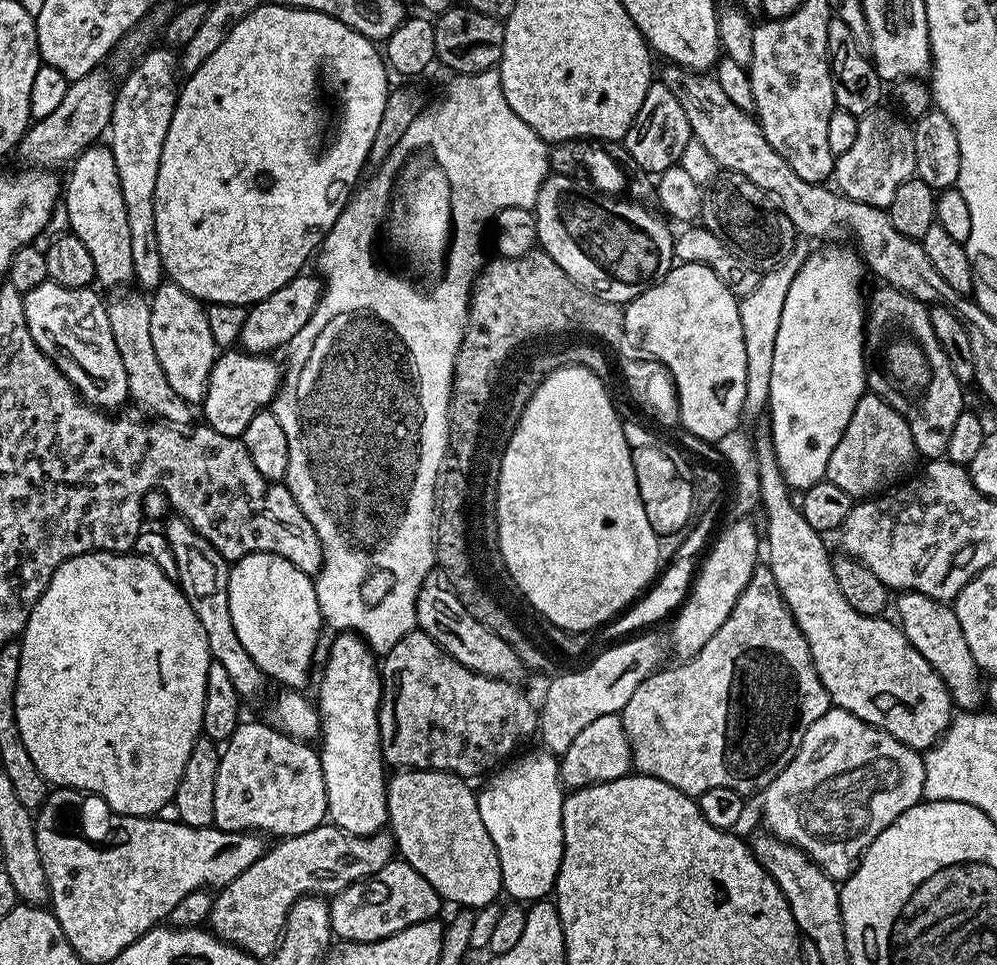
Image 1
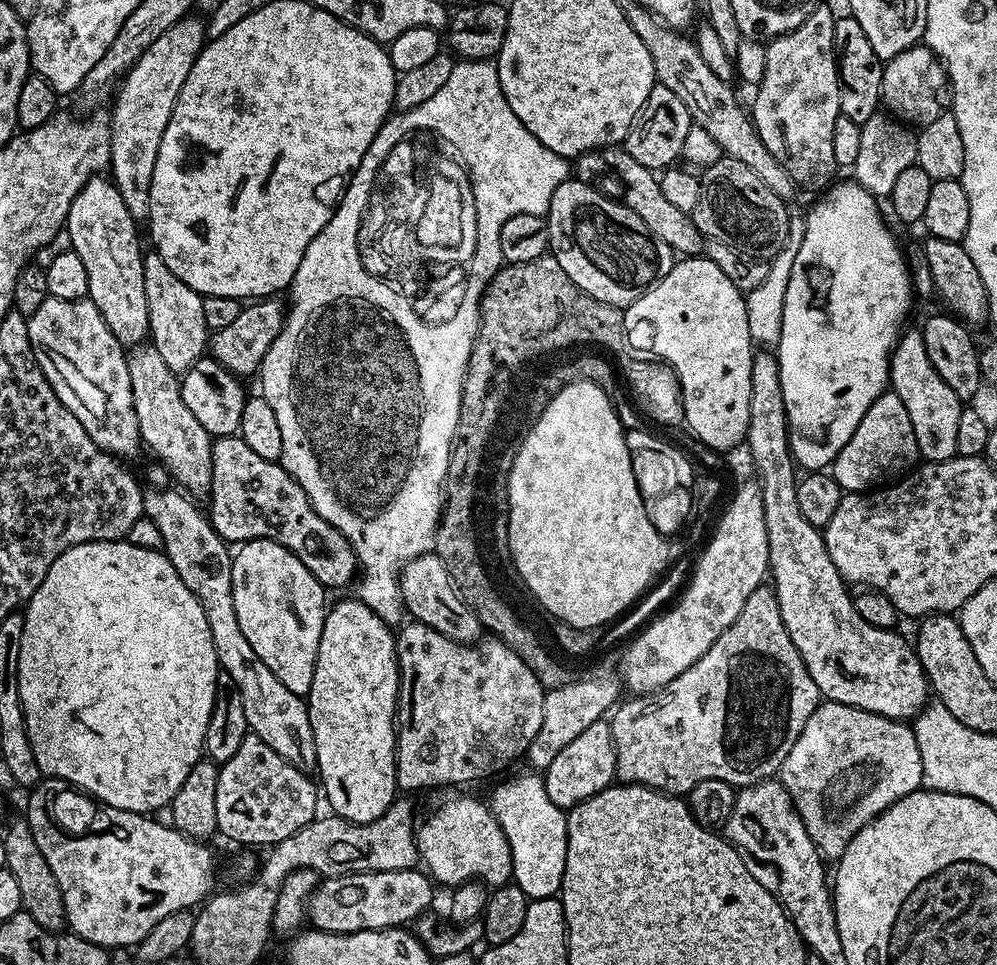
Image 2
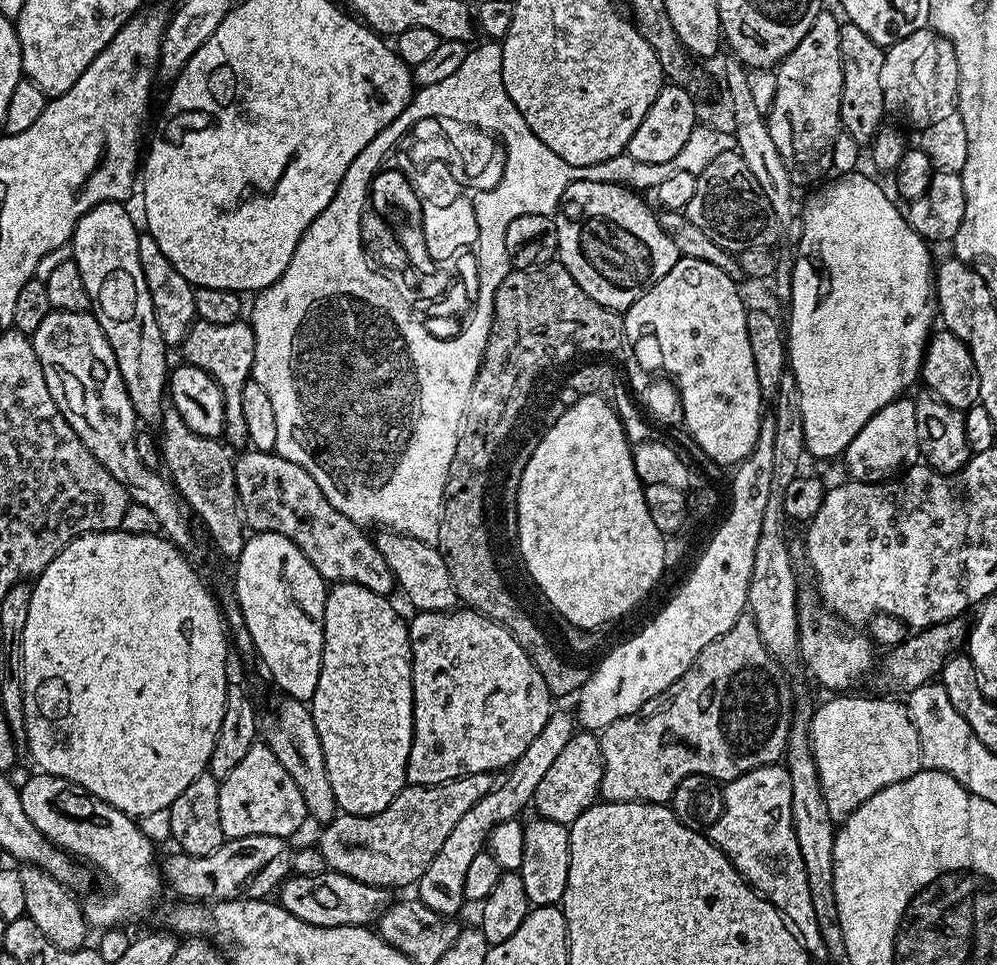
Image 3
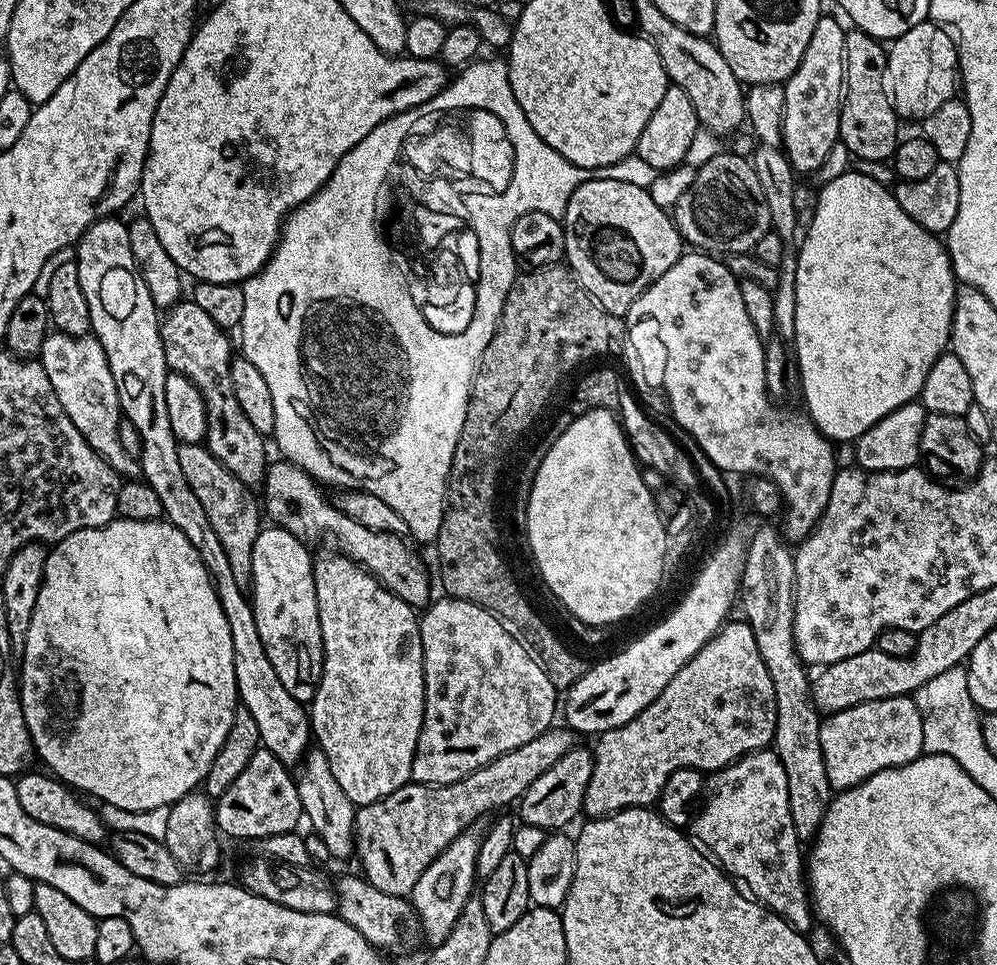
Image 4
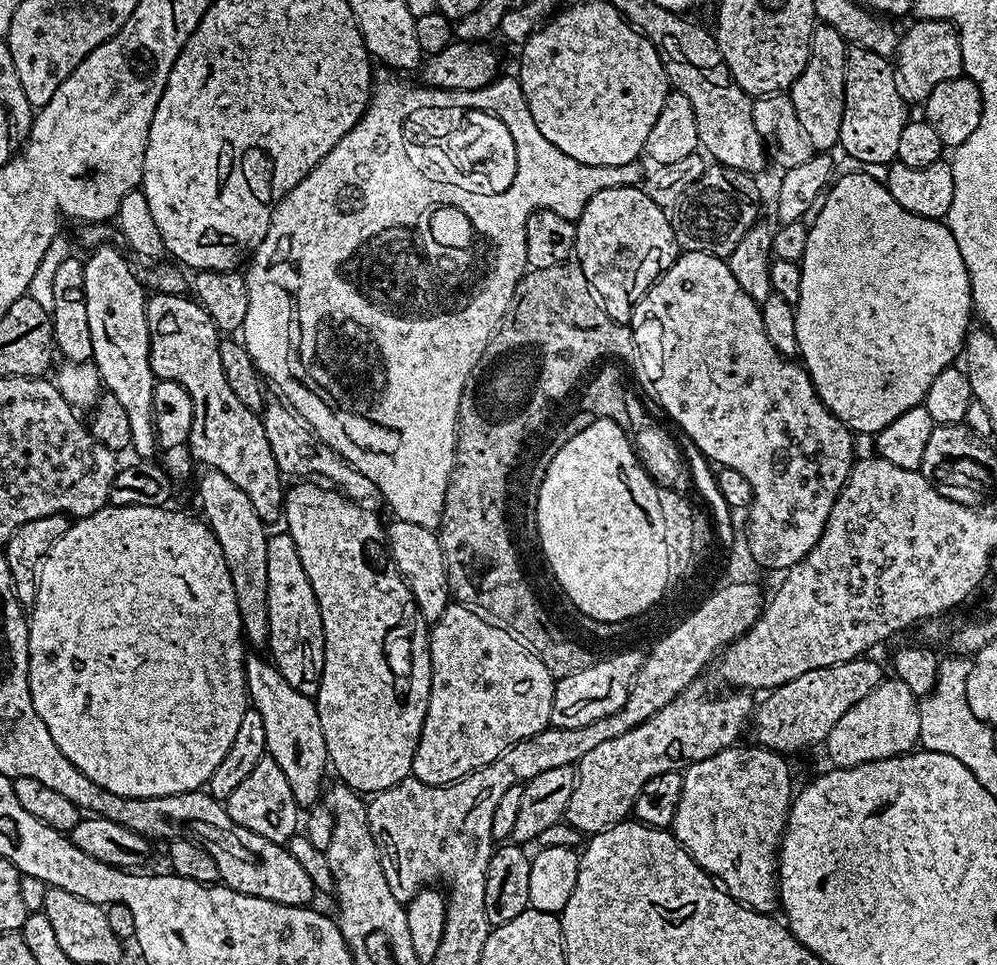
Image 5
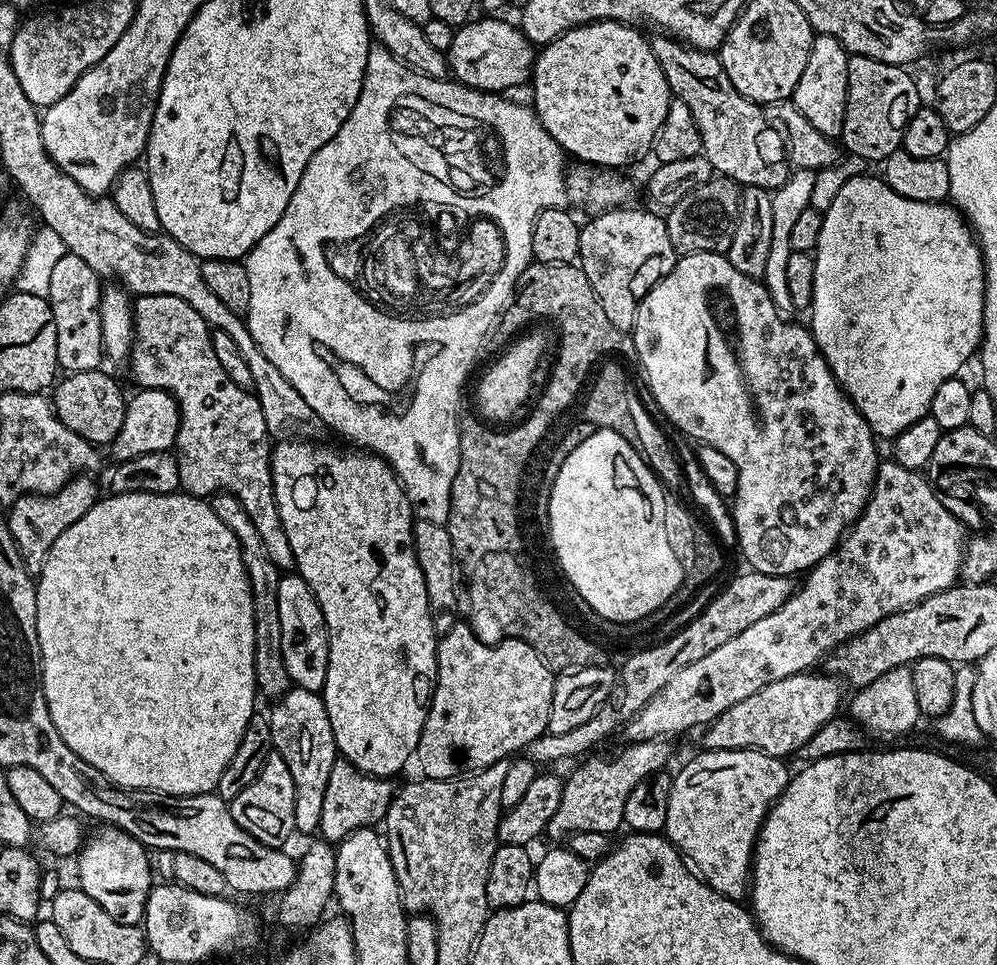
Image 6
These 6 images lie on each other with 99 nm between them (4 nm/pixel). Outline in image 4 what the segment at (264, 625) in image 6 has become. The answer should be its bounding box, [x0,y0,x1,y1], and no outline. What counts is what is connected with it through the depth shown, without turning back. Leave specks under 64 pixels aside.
[178,443,262,589]

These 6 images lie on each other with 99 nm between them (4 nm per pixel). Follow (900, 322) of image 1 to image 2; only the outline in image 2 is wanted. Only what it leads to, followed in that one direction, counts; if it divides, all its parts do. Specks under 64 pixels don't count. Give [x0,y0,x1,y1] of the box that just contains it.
[888,330,962,461]

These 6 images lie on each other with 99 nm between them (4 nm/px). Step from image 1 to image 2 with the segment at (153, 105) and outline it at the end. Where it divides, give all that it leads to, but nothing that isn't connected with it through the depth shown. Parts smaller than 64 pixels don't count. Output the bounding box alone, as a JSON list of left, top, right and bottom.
[110,15,206,222]

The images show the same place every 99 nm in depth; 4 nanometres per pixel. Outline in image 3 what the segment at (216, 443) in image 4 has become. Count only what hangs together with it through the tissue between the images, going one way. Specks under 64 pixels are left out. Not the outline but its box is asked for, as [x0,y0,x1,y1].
[182,319,254,449]

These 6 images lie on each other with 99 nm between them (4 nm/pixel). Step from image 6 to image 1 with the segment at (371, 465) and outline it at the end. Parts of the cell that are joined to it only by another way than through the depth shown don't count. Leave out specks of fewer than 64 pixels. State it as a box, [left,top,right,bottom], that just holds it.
[318,630,389,836]

